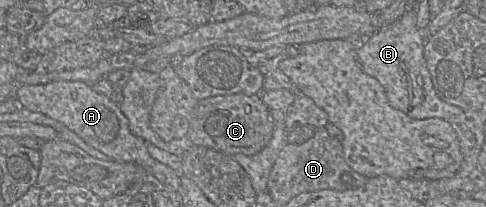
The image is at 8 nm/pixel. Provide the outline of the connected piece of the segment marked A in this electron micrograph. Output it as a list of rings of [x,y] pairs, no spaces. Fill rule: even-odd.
[[[56,81],[42,85],[18,85],[17,97],[19,106],[32,112],[42,113],[64,124],[87,144],[105,154],[111,160],[133,162],[143,167],[148,173],[148,181],[156,186],[156,190],[157,188],[164,188],[165,190],[179,191],[180,173],[152,158],[147,151],[146,141],[131,133],[128,119],[120,110],[119,105],[105,95],[96,92],[92,86],[81,81]]]

